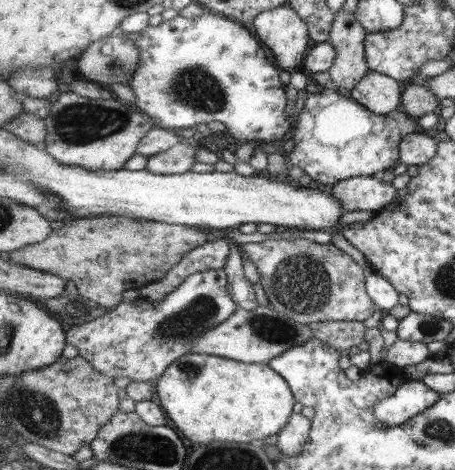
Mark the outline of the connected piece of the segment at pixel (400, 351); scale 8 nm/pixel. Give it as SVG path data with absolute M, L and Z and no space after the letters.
M392 337L386 349L384 361L394 369L421 364L431 358L429 348L425 343L416 343L401 338Z

